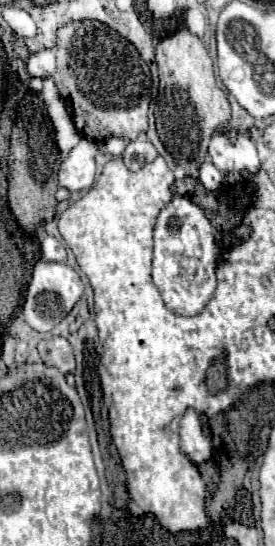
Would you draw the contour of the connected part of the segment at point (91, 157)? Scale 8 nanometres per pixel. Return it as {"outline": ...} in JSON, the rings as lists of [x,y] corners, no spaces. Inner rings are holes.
{"outline":[[[83,138],[61,162],[61,168],[57,174],[59,186],[67,188],[69,192],[89,190],[97,172],[95,154],[97,154],[97,144]]]}

